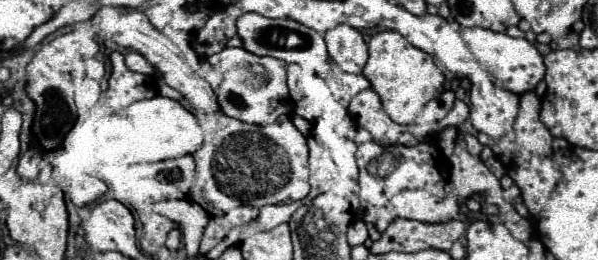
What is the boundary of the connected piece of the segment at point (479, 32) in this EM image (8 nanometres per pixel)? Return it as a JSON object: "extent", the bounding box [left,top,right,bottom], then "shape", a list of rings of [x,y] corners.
{"extent":[461,27,545,95],"shape":[[[483,27],[463,29],[461,35],[463,35],[465,43],[469,45],[471,53],[475,55],[475,59],[479,61],[479,65],[483,69],[487,69],[489,77],[497,85],[521,95],[525,91],[533,91],[537,87],[537,83],[543,81],[543,77],[545,77],[543,55],[527,39],[515,39],[515,37],[509,37],[507,33],[495,33],[495,31],[483,29]]]}

